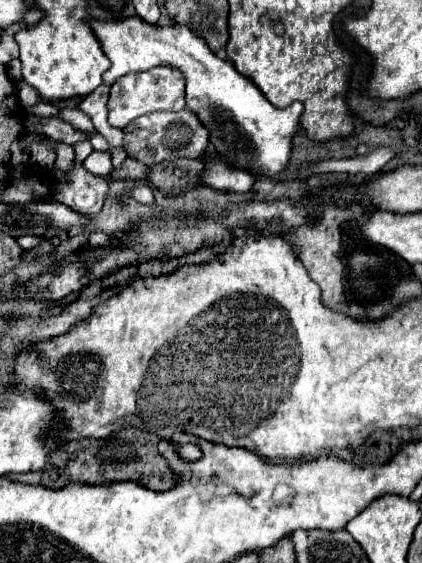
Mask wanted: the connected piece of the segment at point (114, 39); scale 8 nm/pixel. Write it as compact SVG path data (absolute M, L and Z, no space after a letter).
M137 16L107 22L91 18L89 26L105 56L111 60L111 68L103 74L105 84L113 84L129 72L153 66L173 66L185 74L187 108L209 128L211 144L223 160L235 164L235 168L247 168L249 172L255 172L255 176L275 178L283 172L291 154L291 138L299 126L299 102L281 110L275 108L253 82L239 74L231 62L217 58L207 44L185 26L147 26Z

